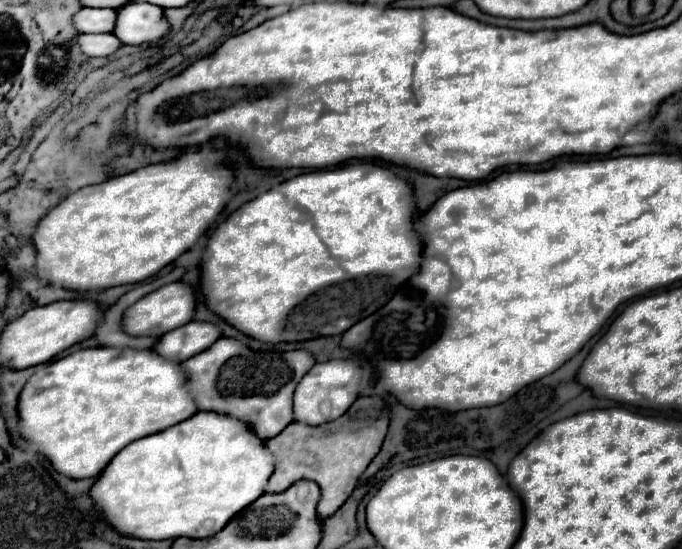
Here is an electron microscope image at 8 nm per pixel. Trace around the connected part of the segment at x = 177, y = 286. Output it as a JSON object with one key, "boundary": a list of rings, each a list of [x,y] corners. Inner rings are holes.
{"boundary":[[[170,283],[170,285],[164,285],[156,291],[152,291],[150,295],[146,295],[144,299],[140,299],[138,303],[134,303],[132,307],[128,307],[128,311],[124,311],[124,317],[122,317],[122,329],[128,333],[128,335],[154,335],[154,337],[160,337],[184,323],[188,323],[194,315],[194,291],[190,289],[190,285],[184,285],[184,283]]]}

